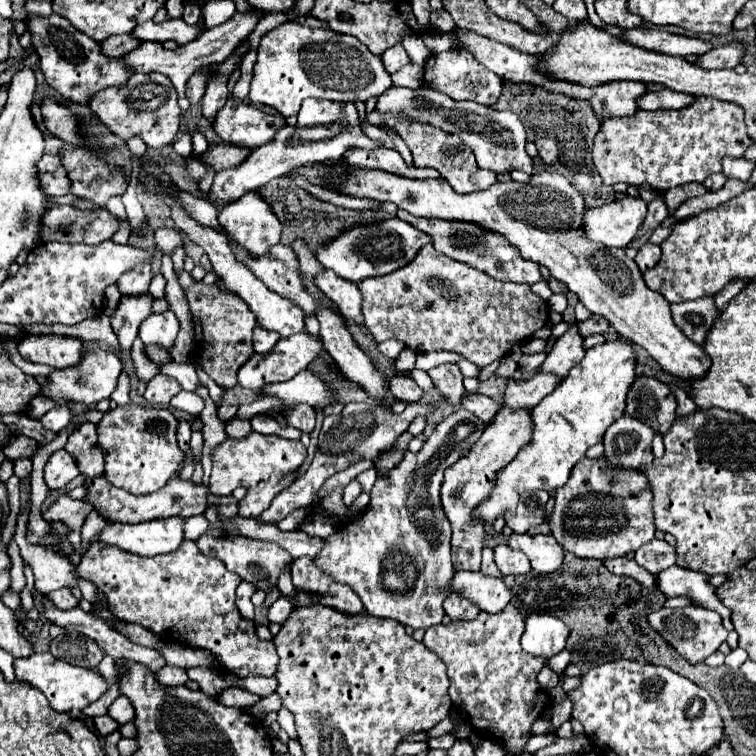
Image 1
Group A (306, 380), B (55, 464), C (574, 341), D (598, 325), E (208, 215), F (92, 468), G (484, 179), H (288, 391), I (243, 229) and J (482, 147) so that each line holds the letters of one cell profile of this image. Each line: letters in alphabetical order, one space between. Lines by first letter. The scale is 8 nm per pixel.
A H
B
C
D
E
F
G
I
J

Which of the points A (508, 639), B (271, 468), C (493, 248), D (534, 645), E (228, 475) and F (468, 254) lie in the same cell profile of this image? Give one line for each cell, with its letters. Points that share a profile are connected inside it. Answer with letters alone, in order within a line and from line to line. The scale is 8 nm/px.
A
B E
C F
D

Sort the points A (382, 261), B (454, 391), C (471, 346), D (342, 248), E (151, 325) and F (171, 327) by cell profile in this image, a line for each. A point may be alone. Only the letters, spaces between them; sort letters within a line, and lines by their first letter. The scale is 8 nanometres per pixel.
A D
B
C
E F

